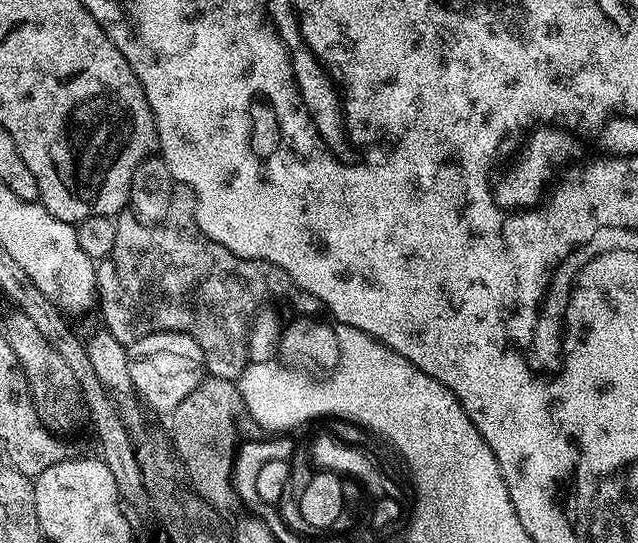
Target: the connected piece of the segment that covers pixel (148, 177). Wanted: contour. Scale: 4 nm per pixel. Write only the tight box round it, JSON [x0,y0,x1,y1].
[97,157,293,380]

